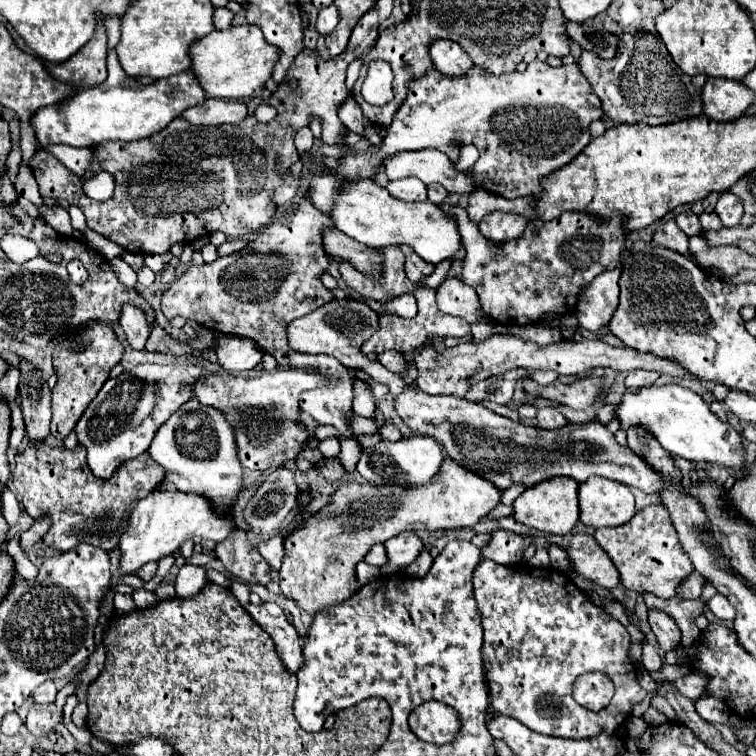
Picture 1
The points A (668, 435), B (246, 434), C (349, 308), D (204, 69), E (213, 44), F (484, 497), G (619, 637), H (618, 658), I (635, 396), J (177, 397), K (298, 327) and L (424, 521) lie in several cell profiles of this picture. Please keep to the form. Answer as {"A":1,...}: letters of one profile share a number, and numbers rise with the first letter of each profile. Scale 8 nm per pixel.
{"A":1,"B":2,"C":3,"D":4,"E":4,"F":5,"G":6,"H":6,"I":1,"J":7,"K":3,"L":5}

